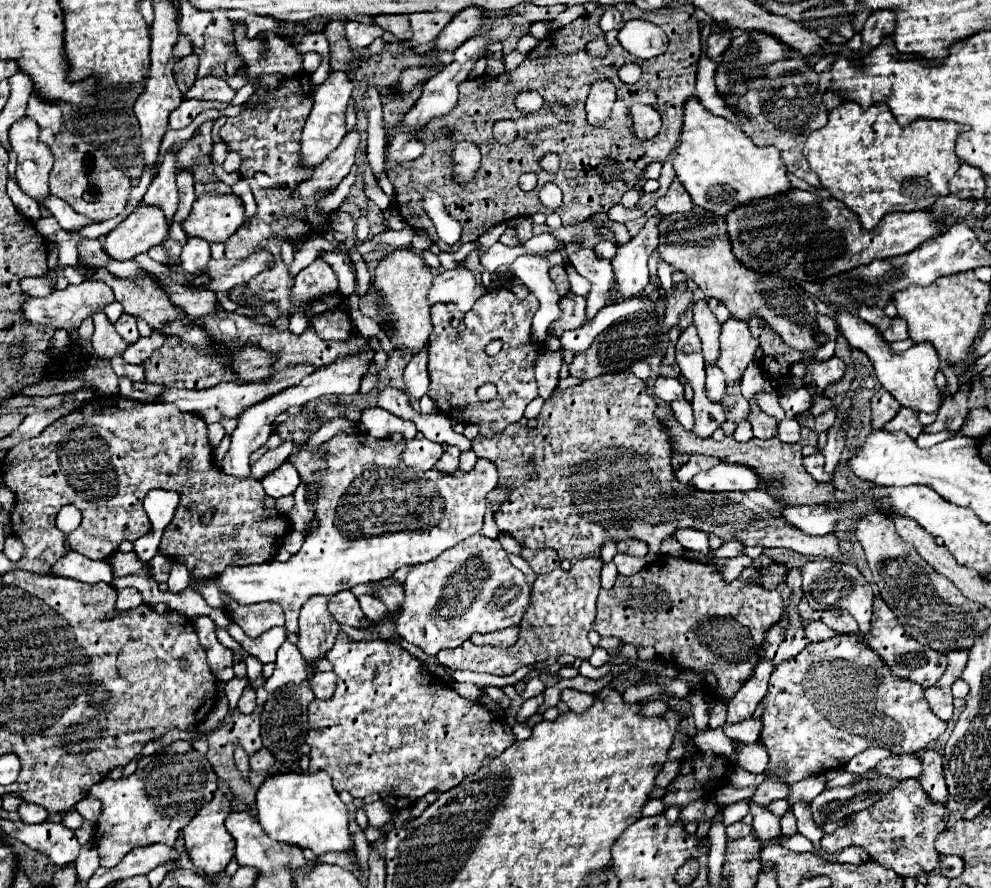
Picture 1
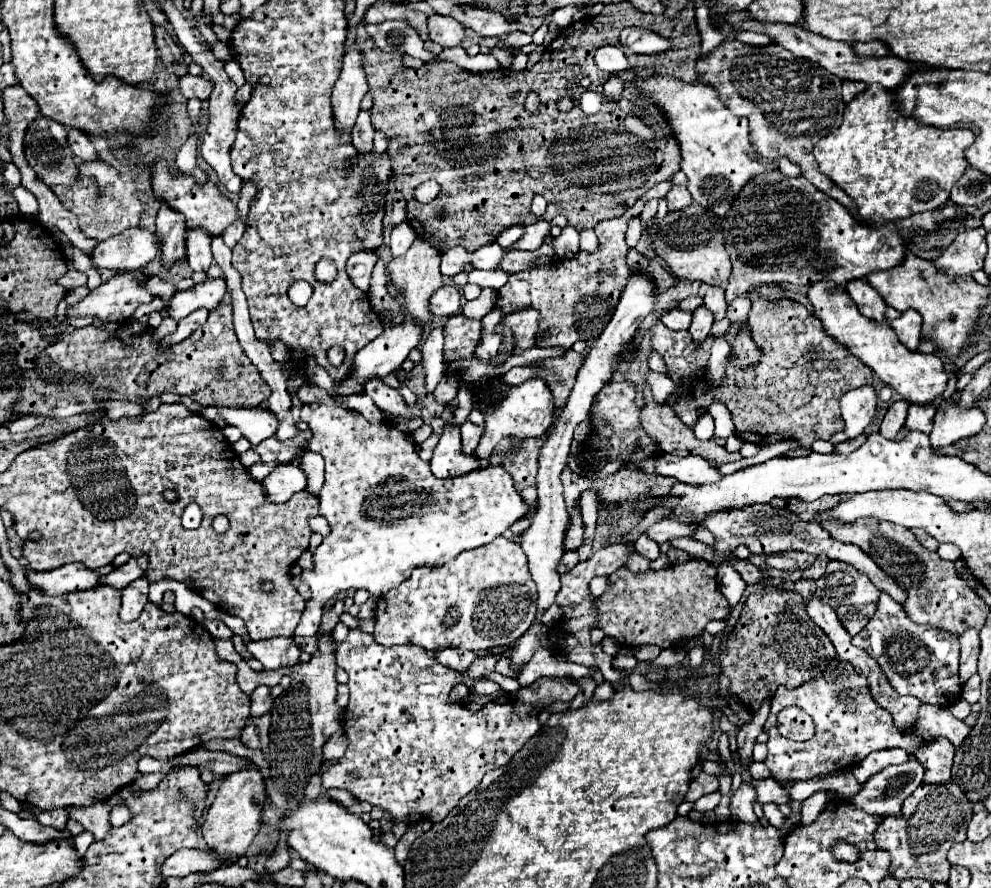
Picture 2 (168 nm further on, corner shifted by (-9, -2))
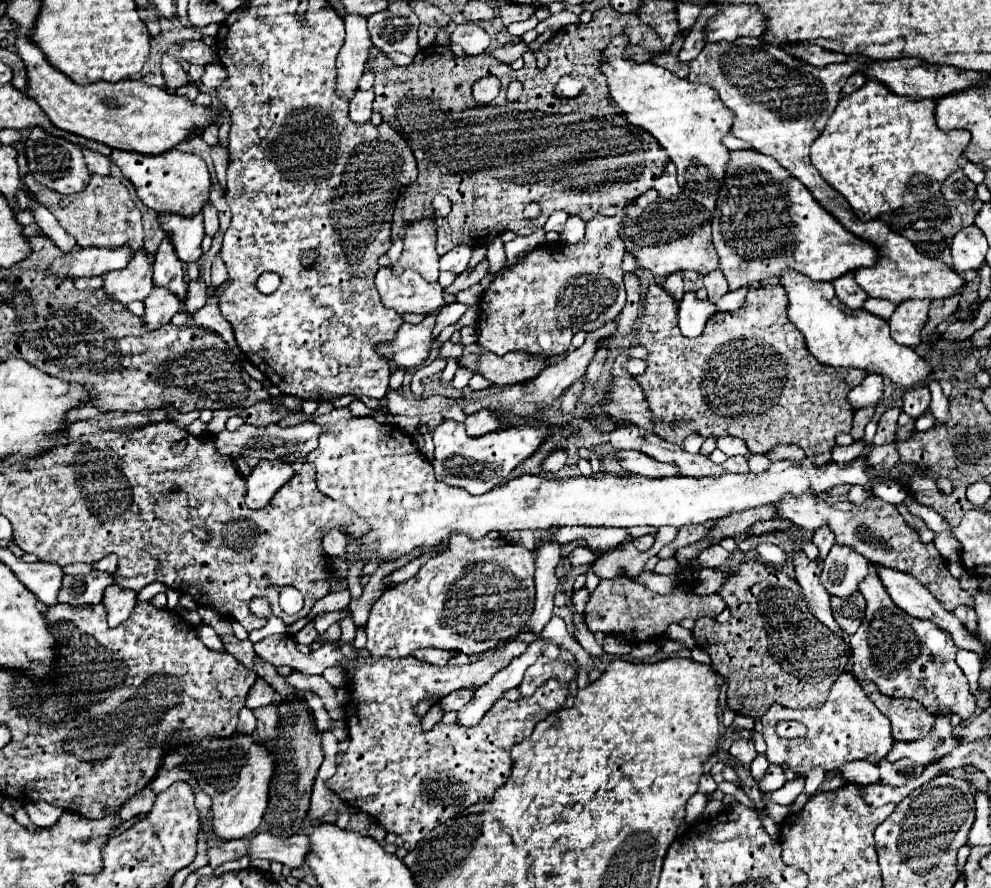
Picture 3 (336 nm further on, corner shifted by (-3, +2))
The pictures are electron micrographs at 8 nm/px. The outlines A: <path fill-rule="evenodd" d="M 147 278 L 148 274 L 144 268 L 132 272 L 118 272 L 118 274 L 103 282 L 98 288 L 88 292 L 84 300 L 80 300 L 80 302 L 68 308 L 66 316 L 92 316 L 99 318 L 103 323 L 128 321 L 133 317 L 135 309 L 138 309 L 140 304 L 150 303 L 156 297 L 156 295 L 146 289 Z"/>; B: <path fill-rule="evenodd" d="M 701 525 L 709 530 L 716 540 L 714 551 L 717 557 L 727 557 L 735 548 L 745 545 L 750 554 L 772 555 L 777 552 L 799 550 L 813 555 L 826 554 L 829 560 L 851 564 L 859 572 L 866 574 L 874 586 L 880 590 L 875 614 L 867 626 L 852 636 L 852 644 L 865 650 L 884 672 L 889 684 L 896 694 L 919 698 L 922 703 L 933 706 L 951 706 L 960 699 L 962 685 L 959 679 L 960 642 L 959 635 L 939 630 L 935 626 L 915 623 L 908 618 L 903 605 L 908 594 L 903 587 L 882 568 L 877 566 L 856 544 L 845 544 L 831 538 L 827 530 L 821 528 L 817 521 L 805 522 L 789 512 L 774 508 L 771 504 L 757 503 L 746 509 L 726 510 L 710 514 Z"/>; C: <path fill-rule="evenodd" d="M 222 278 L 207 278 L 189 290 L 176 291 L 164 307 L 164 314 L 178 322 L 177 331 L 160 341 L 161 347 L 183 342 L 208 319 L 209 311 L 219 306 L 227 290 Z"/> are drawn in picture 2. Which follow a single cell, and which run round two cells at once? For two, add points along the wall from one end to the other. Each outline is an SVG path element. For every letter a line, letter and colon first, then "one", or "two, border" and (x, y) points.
A: one
B: two, border (880, 592), (888, 593), (902, 605)
C: two, border (208, 311), (204, 307), (199, 307), (178, 322)

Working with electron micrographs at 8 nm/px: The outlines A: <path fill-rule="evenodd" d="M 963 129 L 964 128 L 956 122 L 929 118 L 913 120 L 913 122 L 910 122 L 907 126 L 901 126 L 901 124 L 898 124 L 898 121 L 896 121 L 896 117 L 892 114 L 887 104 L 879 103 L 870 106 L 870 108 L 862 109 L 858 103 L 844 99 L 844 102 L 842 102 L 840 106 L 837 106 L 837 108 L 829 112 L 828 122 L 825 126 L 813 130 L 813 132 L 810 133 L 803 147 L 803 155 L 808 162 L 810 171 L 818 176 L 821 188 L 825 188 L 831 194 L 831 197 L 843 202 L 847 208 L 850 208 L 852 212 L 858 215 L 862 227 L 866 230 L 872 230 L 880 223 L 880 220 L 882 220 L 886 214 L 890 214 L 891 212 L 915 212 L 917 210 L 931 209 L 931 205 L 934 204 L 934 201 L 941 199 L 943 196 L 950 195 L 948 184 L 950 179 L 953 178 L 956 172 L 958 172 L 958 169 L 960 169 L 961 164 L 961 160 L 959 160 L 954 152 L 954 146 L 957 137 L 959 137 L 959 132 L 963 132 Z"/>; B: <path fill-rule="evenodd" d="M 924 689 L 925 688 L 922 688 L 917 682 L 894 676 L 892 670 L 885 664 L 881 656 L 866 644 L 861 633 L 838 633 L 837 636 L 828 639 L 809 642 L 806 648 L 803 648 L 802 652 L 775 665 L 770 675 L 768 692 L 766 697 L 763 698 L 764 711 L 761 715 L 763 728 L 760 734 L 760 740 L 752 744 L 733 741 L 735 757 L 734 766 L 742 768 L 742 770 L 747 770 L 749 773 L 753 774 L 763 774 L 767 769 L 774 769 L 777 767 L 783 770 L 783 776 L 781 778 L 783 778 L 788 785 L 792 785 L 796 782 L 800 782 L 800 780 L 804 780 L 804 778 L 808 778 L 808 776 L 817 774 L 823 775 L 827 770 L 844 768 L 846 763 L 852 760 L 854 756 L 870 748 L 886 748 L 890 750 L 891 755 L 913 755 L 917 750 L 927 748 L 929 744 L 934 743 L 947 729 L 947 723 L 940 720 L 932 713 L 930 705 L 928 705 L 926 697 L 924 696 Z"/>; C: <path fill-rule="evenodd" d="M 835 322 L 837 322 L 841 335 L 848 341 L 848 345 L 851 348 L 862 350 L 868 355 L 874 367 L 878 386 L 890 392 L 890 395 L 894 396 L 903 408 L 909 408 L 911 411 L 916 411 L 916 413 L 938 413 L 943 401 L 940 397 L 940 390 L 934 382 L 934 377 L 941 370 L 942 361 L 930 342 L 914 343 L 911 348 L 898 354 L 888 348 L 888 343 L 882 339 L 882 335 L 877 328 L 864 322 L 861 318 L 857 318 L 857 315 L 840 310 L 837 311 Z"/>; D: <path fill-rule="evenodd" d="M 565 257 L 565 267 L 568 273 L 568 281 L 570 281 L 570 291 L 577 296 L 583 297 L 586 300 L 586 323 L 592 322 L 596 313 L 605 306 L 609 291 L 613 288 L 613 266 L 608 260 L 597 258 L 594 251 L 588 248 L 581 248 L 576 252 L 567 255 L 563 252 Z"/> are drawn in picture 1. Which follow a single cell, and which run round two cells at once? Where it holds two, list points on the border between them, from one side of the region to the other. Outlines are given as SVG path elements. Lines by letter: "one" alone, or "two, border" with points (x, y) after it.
A: one
B: two, border (759, 741), (767, 752), (768, 768)
C: one
D: two, border (568, 255), (569, 263), (589, 282), (590, 286), (586, 298)

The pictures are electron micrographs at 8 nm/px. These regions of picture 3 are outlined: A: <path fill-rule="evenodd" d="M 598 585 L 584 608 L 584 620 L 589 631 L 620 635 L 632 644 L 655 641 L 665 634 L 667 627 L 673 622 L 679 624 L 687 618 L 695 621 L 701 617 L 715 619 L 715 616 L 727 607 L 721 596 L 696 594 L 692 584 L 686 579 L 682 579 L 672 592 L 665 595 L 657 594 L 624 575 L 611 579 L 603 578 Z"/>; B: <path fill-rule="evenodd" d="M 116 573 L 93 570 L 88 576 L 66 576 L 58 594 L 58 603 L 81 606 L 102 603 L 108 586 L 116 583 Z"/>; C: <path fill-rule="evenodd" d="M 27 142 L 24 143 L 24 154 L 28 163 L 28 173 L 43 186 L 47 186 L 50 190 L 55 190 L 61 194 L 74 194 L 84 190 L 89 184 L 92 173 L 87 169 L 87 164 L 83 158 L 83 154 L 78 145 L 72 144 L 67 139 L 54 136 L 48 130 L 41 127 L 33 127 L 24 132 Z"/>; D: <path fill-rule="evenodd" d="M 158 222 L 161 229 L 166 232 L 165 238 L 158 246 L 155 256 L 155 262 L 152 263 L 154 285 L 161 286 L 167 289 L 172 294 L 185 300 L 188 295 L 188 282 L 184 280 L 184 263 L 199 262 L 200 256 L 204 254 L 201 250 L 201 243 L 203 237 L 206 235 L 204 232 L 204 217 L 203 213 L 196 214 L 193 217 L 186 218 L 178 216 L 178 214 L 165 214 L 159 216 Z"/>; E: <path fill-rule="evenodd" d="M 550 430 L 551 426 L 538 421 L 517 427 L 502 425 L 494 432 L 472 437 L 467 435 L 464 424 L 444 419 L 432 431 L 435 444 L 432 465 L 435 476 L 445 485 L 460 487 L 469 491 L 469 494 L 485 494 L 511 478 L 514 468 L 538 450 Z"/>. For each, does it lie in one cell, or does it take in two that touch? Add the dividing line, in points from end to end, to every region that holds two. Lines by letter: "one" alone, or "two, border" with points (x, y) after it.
A: one
B: one
C: one
D: two, border (166, 235), (170, 237), (176, 255), (184, 262)
E: one

